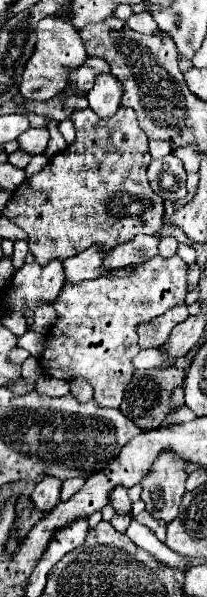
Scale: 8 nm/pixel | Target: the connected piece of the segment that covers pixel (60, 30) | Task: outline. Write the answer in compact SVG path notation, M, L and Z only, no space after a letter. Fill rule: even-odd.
M46 16L44 20L40 20L36 26L36 38L38 40L34 52L28 58L22 74L20 94L22 98L28 100L48 100L68 86L66 70L82 66L86 60L86 50L82 46L82 38L78 36L78 30L60 16Z

